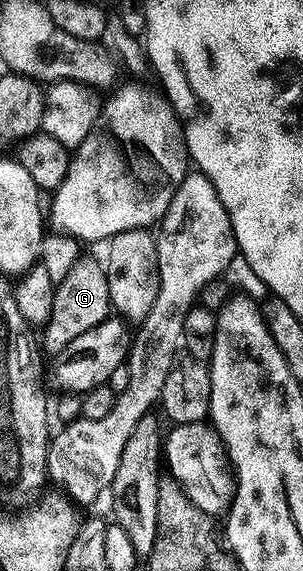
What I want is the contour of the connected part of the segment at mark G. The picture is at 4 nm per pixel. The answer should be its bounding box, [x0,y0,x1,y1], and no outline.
[42,258,112,358]

